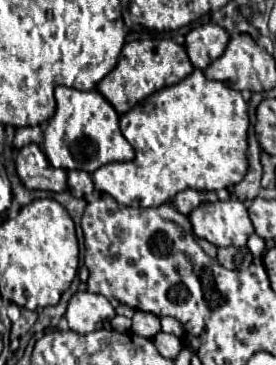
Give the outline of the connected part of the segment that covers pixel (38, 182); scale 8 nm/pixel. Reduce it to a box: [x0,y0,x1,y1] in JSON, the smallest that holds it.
[17,143,67,193]

